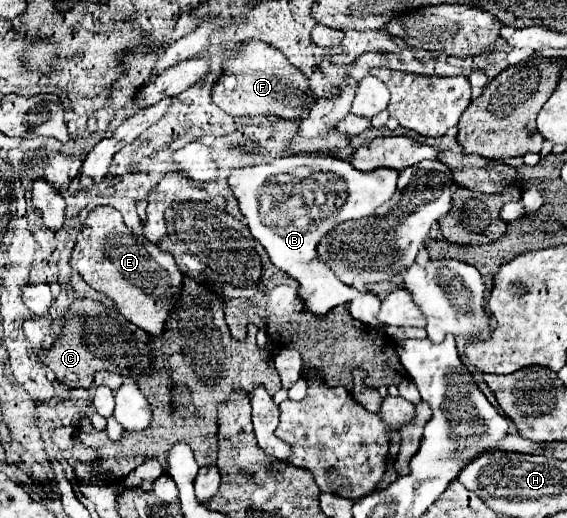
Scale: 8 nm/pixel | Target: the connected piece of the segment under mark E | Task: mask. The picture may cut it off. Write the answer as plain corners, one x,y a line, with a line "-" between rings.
97,207
89,213
81,233
75,239
69,263
87,285
113,299
115,307
125,319
129,319
149,335
163,333
169,309
181,295
183,275
175,265
171,253
161,251
143,235
127,231
117,209

